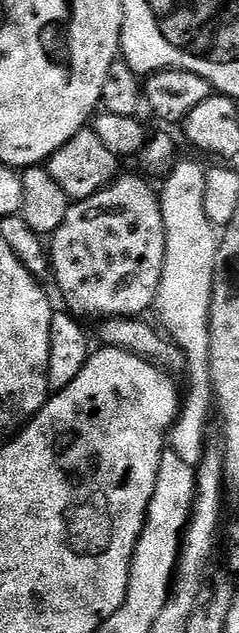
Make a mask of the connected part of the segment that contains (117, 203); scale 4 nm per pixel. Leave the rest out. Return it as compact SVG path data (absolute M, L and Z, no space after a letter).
M119 173L114 181L100 192L71 204L60 228L56 228L56 232L49 239L48 257L54 282L66 301L65 309L79 320L138 318L154 305L164 268L166 229L162 219L159 191L155 187L153 190L145 182L147 179L141 173L138 174Z

